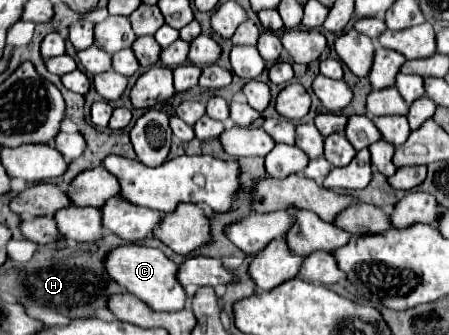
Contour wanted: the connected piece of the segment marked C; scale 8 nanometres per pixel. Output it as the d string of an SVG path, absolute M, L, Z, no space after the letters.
M141 244L119 246L107 256L107 272L111 274L111 278L115 278L115 282L119 282L119 286L123 286L123 290L135 294L137 298L147 302L153 310L175 312L183 310L185 306L187 292L177 280L179 266L157 248L147 248Z

